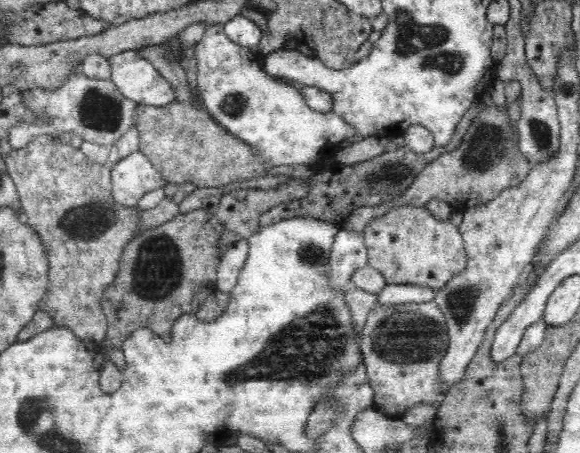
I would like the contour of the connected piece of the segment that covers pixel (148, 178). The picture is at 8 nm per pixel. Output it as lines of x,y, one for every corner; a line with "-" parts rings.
139,150
111,167
114,201
125,207
137,207
149,191
162,189
166,181

